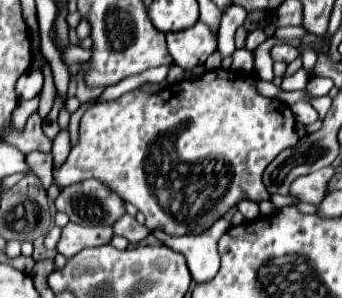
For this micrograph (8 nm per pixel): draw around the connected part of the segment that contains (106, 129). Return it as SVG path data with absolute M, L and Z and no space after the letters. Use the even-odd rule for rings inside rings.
M213 69L197 79L181 81L161 89L155 95L131 91L119 99L91 107L81 119L79 143L71 149L67 161L53 173L57 187L97 179L125 203L133 203L145 215L149 229L161 229L167 235L201 233L221 219L243 199L269 199L261 181L265 167L299 137L289 105L263 97L257 91L259 77L239 75L235 71Z

